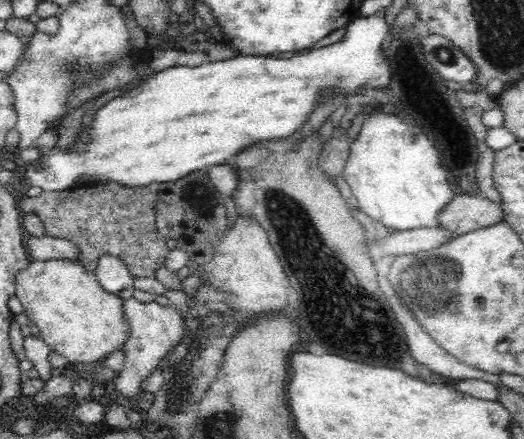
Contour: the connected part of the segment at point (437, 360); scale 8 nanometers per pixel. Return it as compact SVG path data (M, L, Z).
M391 298L389 304L391 304L399 324L405 328L407 345L409 345L411 355L418 363L425 366L429 372L438 372L443 376L447 376L447 378L461 378L461 380L479 378L479 380L491 382L492 384L497 383L502 386L498 374L491 374L483 369L460 363L457 358L441 348L429 336L429 333L425 332L425 329L418 324L417 320L414 320L413 313L409 312L407 307L405 307L405 310L401 310L401 302L397 302L397 298Z

